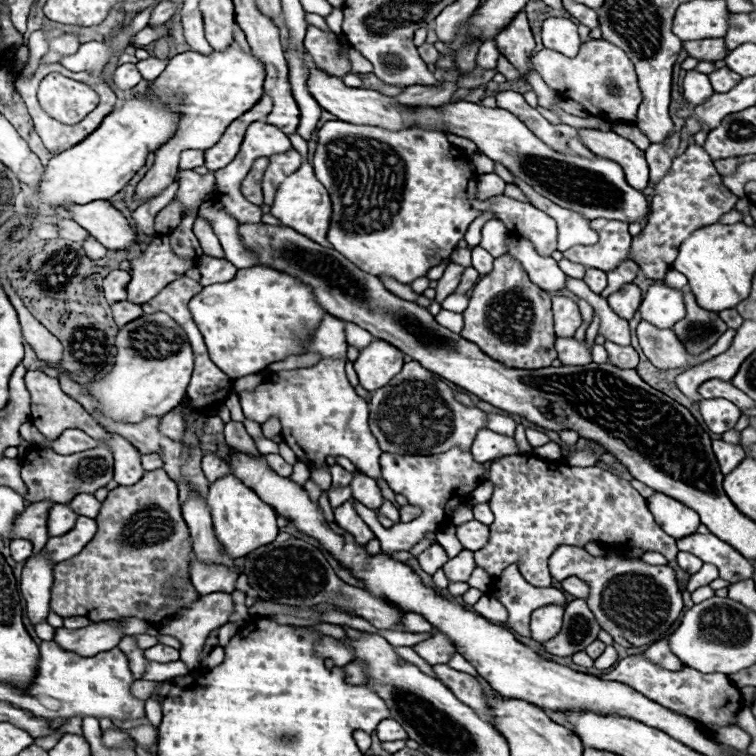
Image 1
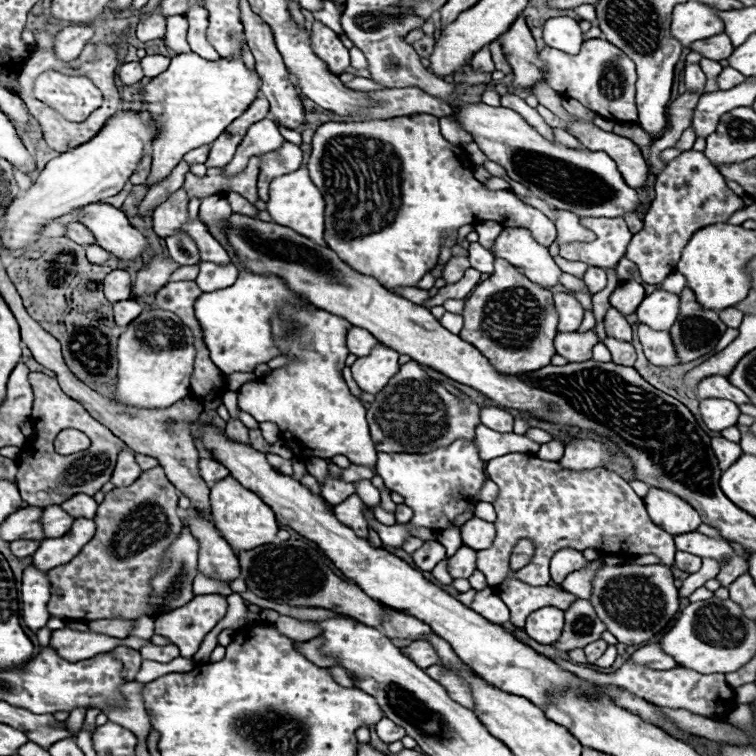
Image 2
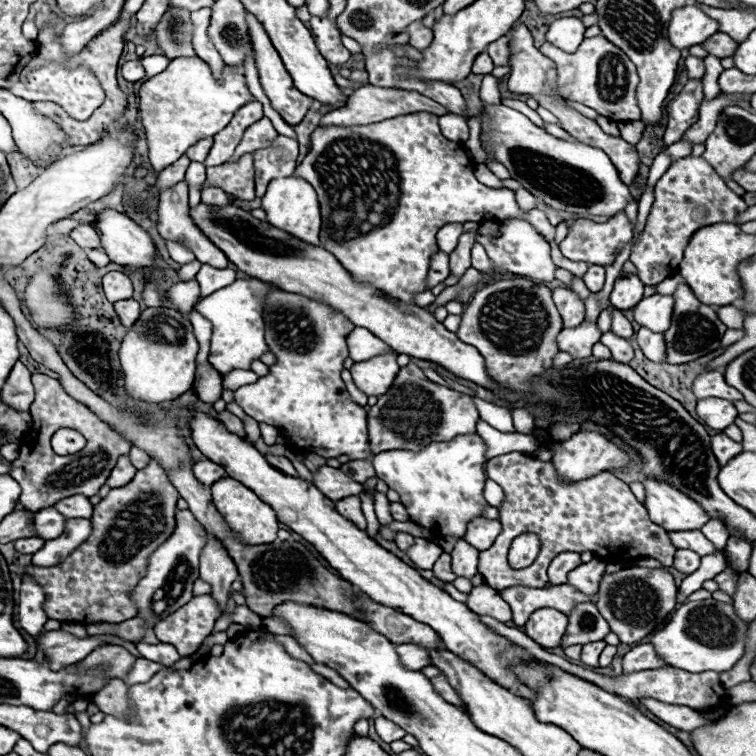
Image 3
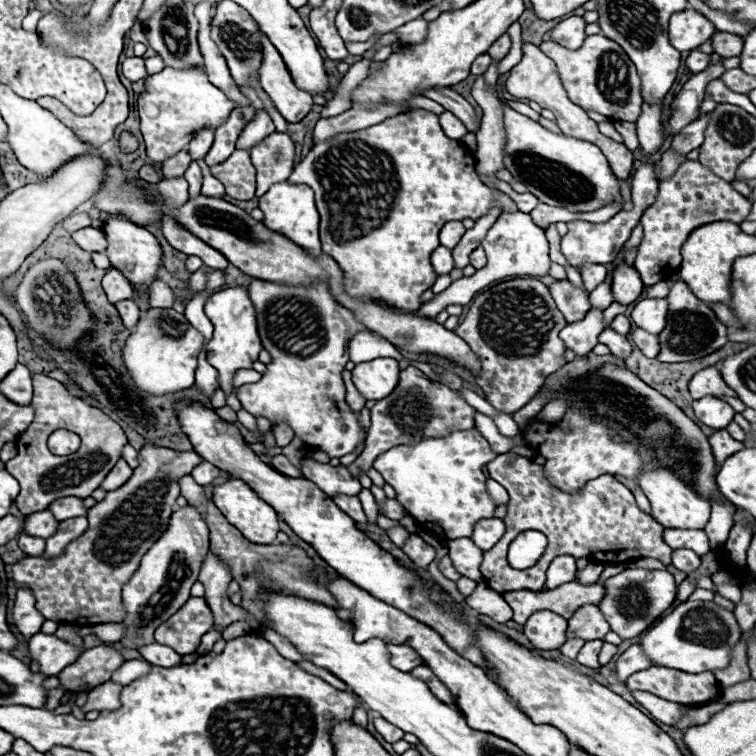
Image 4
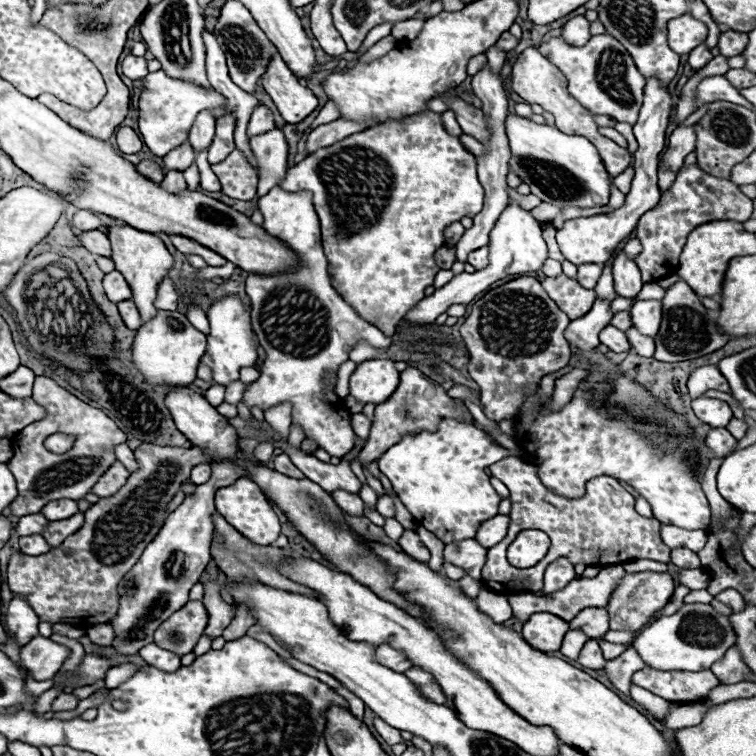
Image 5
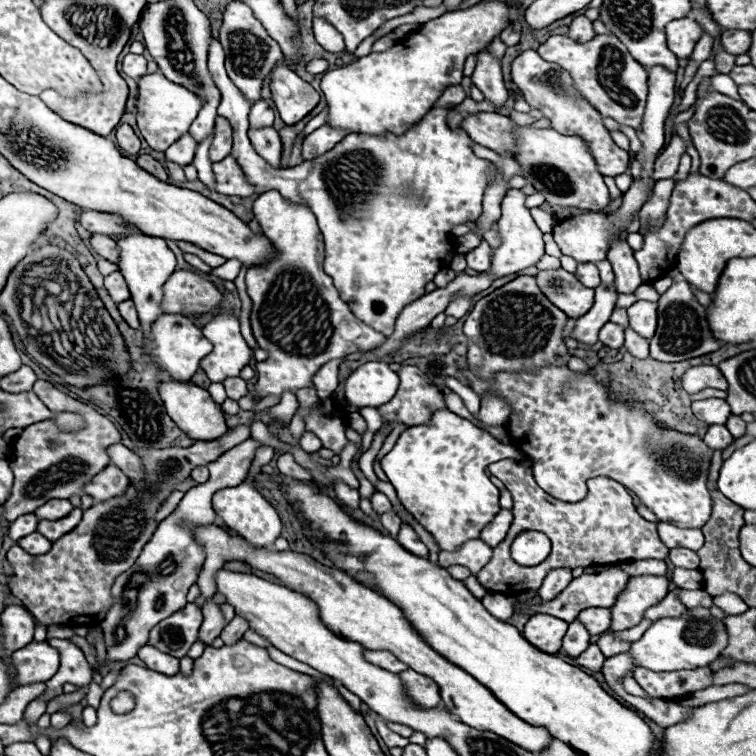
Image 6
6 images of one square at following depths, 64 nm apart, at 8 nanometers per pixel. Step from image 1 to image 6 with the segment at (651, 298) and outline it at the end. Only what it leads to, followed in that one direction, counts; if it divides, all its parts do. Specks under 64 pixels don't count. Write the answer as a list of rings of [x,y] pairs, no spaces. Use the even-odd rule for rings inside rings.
[[[638,300],[628,308],[630,328],[634,328],[640,336],[652,338],[658,324],[658,304],[648,300]]]

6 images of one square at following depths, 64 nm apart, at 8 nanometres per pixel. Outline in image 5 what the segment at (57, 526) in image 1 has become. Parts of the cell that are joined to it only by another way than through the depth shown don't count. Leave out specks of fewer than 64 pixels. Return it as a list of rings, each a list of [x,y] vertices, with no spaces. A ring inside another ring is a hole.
[[[28,514],[24,518],[18,520],[16,524],[16,532],[22,534],[44,534],[44,530],[48,528],[48,518],[44,518],[44,514]]]

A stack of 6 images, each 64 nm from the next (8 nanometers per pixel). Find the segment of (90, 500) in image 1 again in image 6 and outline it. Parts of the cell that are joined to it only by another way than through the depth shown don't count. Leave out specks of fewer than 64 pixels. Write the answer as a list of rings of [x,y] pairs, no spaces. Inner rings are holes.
[[[46,502],[34,514],[42,520],[60,520],[60,518],[68,516],[72,512],[72,508],[74,506],[70,502]]]

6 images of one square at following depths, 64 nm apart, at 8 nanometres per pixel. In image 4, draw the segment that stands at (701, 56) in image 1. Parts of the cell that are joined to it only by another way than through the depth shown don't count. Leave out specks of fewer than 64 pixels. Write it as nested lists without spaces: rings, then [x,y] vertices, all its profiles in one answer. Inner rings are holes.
[[[716,32],[716,34],[712,36],[714,54],[718,54],[718,56],[722,56],[722,58],[738,56],[740,50],[742,50],[742,44],[744,44],[744,38],[734,36],[734,34],[728,34],[728,32]]]

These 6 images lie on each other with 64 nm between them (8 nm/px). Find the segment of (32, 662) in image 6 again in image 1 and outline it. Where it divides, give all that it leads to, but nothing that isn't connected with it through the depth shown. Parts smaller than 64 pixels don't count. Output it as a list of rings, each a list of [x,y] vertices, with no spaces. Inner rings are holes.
[[[100,620],[100,622],[90,622],[82,630],[66,630],[66,628],[56,628],[54,640],[70,652],[76,652],[80,656],[92,656],[104,650],[116,648],[118,642],[122,640],[122,626],[120,620]]]

